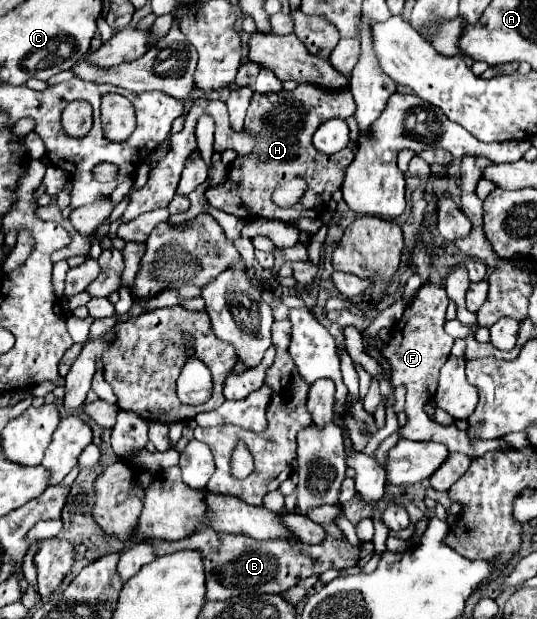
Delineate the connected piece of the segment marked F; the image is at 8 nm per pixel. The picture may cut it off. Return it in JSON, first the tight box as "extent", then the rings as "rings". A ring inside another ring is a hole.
{"extent":[363,284,509,458],"rings":[[[429,284],[429,286],[421,288],[413,302],[405,309],[403,318],[391,330],[391,340],[387,344],[383,344],[379,336],[373,338],[371,342],[367,342],[363,338],[363,346],[373,344],[379,350],[379,354],[391,366],[391,384],[407,388],[407,406],[405,406],[407,424],[405,424],[405,428],[401,432],[401,438],[443,442],[443,444],[449,446],[451,452],[461,452],[461,454],[467,454],[471,458],[479,458],[485,452],[501,450],[501,448],[509,448],[509,446],[501,438],[497,438],[493,442],[469,442],[467,430],[459,430],[454,424],[439,426],[439,424],[423,412],[423,406],[433,398],[433,394],[437,390],[439,368],[447,362],[451,346],[453,346],[453,338],[443,330],[443,324],[446,322],[445,314],[448,303],[449,298],[442,286]]]}

